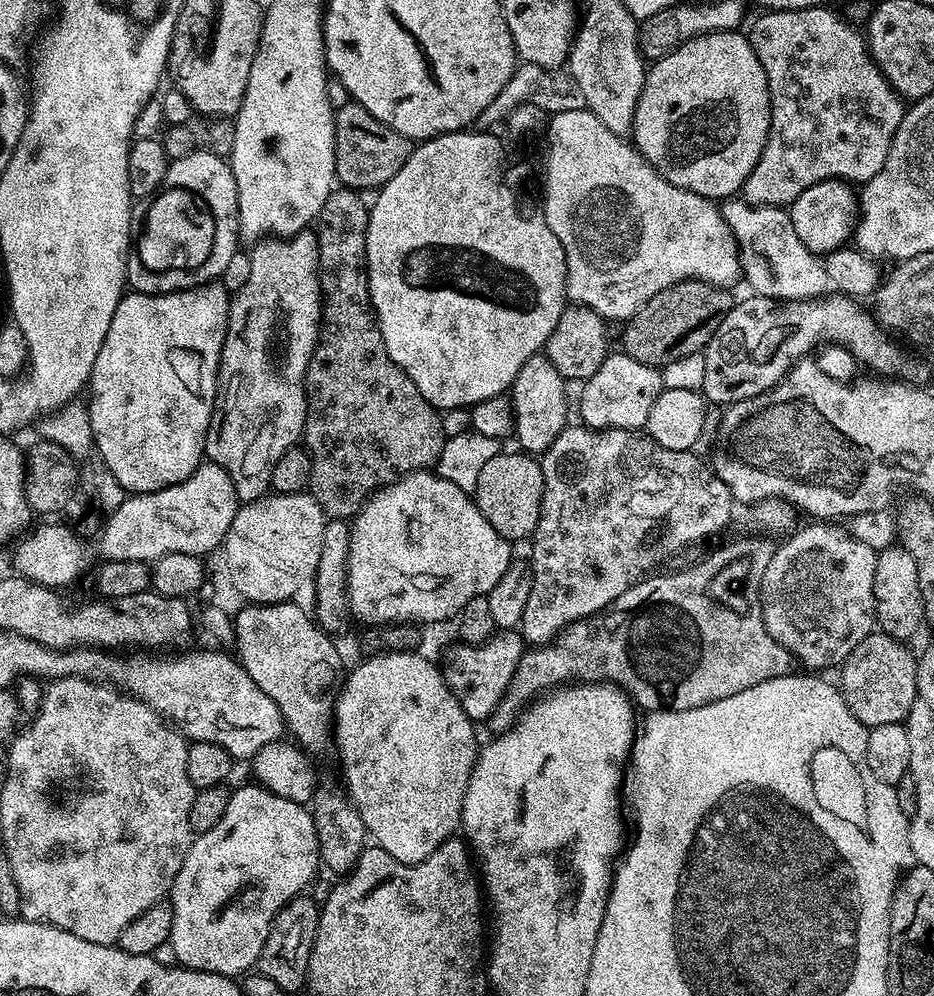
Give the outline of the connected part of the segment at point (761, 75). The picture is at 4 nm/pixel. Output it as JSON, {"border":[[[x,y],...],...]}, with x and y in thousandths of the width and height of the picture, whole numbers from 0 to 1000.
{"border":[[[792,30],[786,32],[757,32],[755,36],[739,38],[717,54],[713,54],[707,60],[701,61],[693,69],[687,94],[680,110],[678,131],[675,135],[676,144],[690,156],[692,163],[696,163],[696,167],[700,167],[700,171],[709,179],[713,179],[713,183],[717,183],[730,191],[739,191],[743,195],[754,197],[757,201],[763,203],[774,203],[787,198],[796,190],[803,171],[807,171],[807,167],[816,155],[827,121],[827,107],[824,106],[824,90],[820,82],[820,70],[816,70],[816,62],[812,62],[812,54],[807,54],[804,39],[798,33],[796,36],[794,33],[796,31]]]}

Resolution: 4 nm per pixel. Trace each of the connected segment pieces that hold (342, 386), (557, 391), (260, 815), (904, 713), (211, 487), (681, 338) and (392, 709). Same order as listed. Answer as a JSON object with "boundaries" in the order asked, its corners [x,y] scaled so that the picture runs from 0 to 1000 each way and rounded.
{"boundaries":[[[[364,187],[349,199],[345,211],[338,216],[336,222],[338,246],[340,247],[340,276],[345,308],[343,310],[343,334],[338,340],[336,355],[332,359],[325,381],[328,420],[325,421],[323,446],[334,462],[332,480],[330,481],[332,497],[339,502],[343,511],[347,513],[348,519],[351,520],[376,520],[384,514],[391,502],[403,491],[410,490],[412,486],[421,486],[423,482],[427,482],[429,478],[436,478],[439,474],[461,471],[471,461],[471,453],[478,441],[478,434],[471,431],[472,415],[464,410],[460,404],[456,404],[456,400],[452,400],[452,396],[448,396],[448,388],[443,388],[443,384],[439,384],[435,374],[420,362],[413,351],[413,343],[407,334],[407,326],[403,324],[403,312],[398,309],[398,300],[394,290],[394,260],[392,259],[395,212],[395,206],[391,205],[390,198],[384,192]]],[[[575,355],[567,358],[563,367],[555,371],[546,391],[548,407],[550,408],[550,442],[554,442],[556,449],[565,456],[581,456],[602,436],[602,432],[609,429],[608,422],[608,394],[606,383],[597,371],[588,363],[586,357]]],[[[273,785],[252,792],[242,809],[242,817],[238,817],[238,825],[207,842],[195,873],[191,873],[184,887],[182,907],[186,914],[186,930],[183,946],[190,969],[249,982],[264,977],[269,973],[266,971],[269,968],[271,971],[278,963],[278,955],[298,914],[322,899],[344,871],[336,821],[327,808],[310,805]]],[[[935,633],[927,641],[923,641],[923,645],[919,645],[919,649],[914,649],[914,653],[901,664],[904,676],[900,677],[898,686],[901,688],[904,704],[914,721],[919,721],[919,725],[923,725],[926,731],[933,732],[950,726],[968,727],[971,724],[981,700],[982,665],[982,660],[979,655],[976,659],[972,650],[971,646],[953,641],[948,635]]],[[[215,465],[208,476],[197,481],[195,485],[171,493],[145,495],[134,499],[131,508],[117,515],[112,521],[115,524],[107,542],[107,554],[105,550],[106,559],[110,563],[152,563],[163,566],[169,560],[176,559],[178,555],[221,558],[221,555],[229,550],[237,549],[256,507],[254,493],[251,492],[245,477],[232,466]]],[[[731,281],[700,295],[700,299],[696,299],[696,303],[688,305],[667,326],[666,352],[675,359],[704,370],[710,370],[711,366],[717,363],[726,363],[726,359],[734,359],[734,355],[753,353],[762,336],[769,331],[769,327],[773,327],[773,319],[777,319],[777,315],[782,315],[786,304],[784,295],[781,290],[770,289],[751,281]]],[[[449,654],[444,655],[411,655],[407,659],[394,659],[382,669],[381,672],[374,674],[367,680],[364,693],[360,701],[360,713],[358,716],[358,751],[364,754],[364,767],[368,770],[368,783],[373,802],[383,813],[383,817],[390,826],[391,836],[400,842],[401,850],[413,853],[418,861],[426,861],[426,865],[431,867],[446,867],[469,849],[473,849],[475,843],[485,842],[486,836],[493,831],[493,818],[495,817],[495,805],[499,797],[501,782],[505,776],[505,768],[509,767],[512,758],[512,746],[510,747],[510,735],[507,724],[495,713],[488,698],[482,693],[479,685],[475,683],[474,674],[467,671],[457,663],[456,660],[450,659]]]]}

